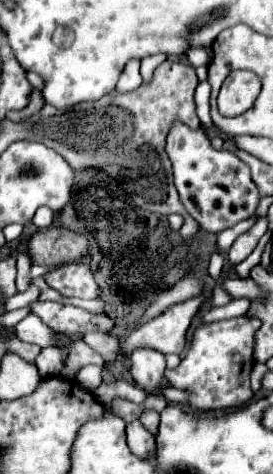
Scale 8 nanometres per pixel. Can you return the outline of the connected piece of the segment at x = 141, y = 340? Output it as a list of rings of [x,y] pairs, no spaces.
[[[201,295],[201,297],[167,307],[161,315],[139,325],[121,343],[123,353],[131,355],[135,347],[151,347],[151,349],[163,351],[163,355],[181,353],[185,349],[187,329],[203,303],[205,303],[205,297]]]

